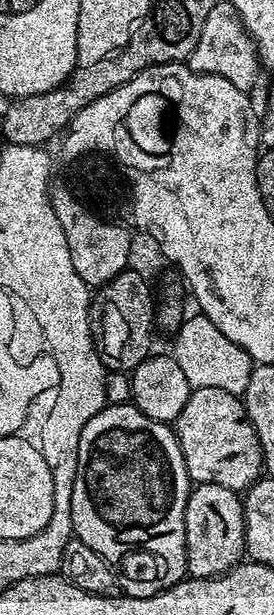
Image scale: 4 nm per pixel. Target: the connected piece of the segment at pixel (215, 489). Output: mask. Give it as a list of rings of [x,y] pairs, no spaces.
[[[215,483],[194,484],[185,512],[185,546],[189,577],[220,577],[242,560],[245,553],[245,506],[234,490]]]

